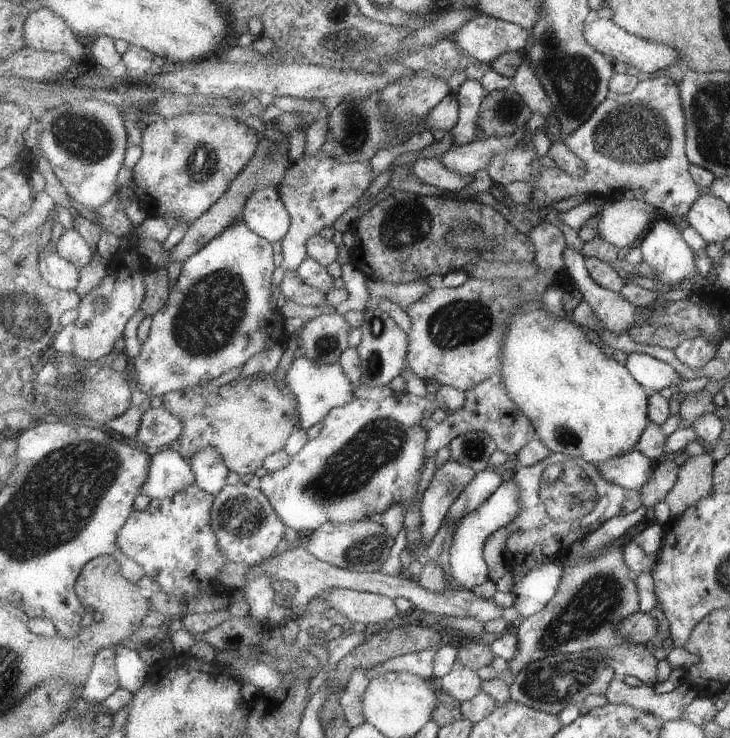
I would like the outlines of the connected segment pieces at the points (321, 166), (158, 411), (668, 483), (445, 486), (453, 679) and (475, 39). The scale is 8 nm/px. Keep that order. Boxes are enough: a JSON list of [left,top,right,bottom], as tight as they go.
[[278,151,377,272],[136,404,183,452],[641,457,680,508],[419,458,477,550],[438,662,484,702],[451,14,532,64]]

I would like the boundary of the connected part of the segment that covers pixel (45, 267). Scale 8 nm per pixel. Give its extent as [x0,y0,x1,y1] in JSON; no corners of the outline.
[38,243,81,291]

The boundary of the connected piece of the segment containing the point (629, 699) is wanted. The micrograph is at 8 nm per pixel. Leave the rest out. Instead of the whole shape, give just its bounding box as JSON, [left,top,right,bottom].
[606,676,699,722]

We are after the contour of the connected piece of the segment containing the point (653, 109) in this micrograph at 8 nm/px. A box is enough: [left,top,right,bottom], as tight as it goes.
[486,76,701,216]

